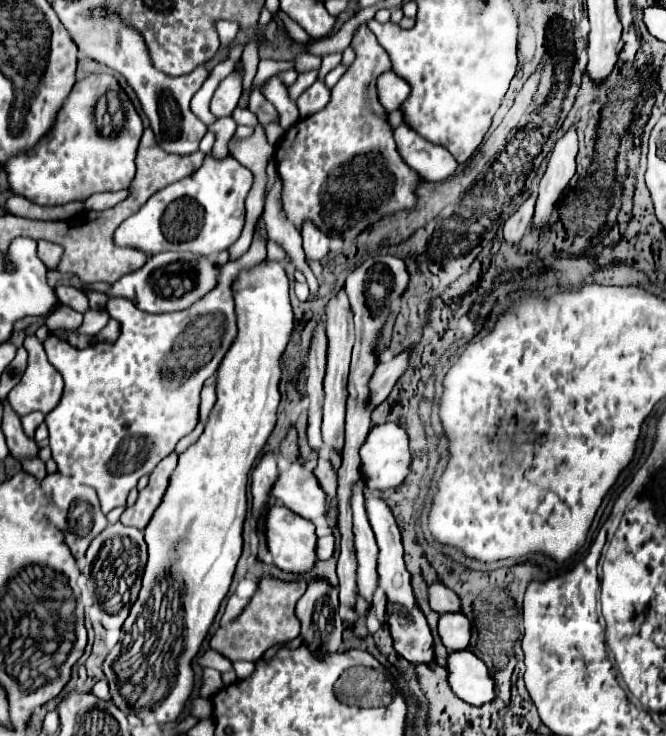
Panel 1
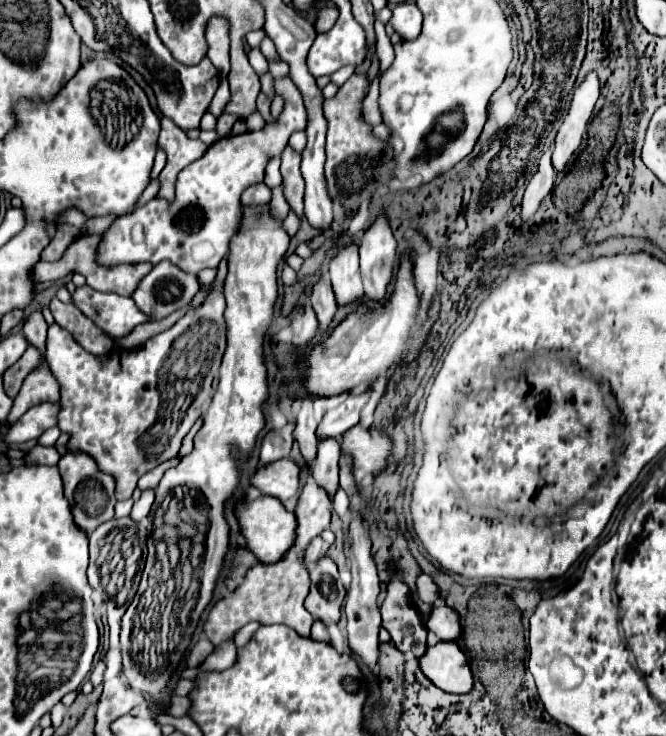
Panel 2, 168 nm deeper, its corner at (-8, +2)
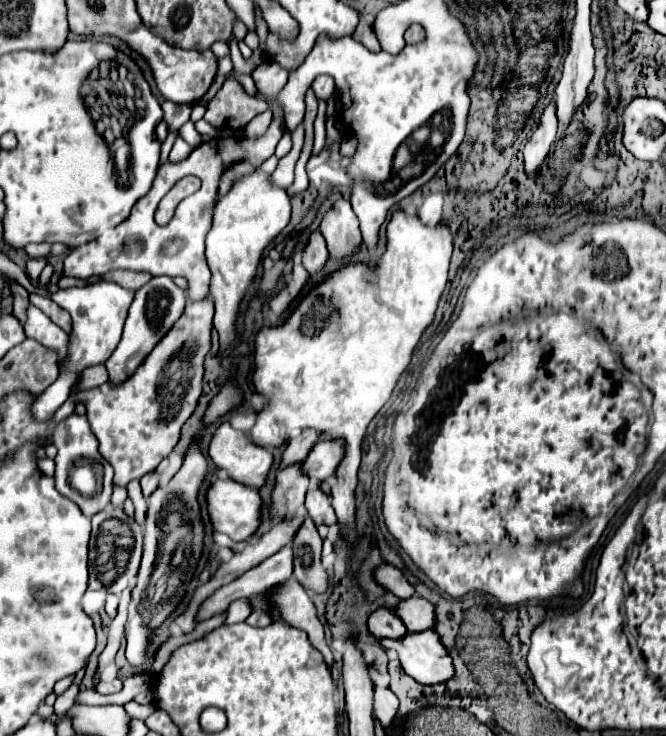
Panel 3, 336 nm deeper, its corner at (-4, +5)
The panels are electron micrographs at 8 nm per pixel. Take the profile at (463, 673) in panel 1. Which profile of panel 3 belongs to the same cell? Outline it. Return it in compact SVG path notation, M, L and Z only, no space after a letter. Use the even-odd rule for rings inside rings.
M435 631L407 633L397 641L381 639L381 645L385 649L395 649L403 671L423 685L437 685L453 679L453 659Z

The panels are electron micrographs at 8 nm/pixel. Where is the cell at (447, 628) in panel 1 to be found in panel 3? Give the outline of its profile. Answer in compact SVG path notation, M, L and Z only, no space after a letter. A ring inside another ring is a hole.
M411 597L411 599L401 601L397 607L397 615L401 617L409 633L435 629L437 625L435 605L423 597Z

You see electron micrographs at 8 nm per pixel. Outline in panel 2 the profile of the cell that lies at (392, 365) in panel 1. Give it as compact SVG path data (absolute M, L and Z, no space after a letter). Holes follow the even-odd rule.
M371 392L351 394L339 406L327 410L317 428L317 438L319 440L325 440L325 438L341 440L343 432L353 428L359 422L359 412L367 404L369 398L371 398Z

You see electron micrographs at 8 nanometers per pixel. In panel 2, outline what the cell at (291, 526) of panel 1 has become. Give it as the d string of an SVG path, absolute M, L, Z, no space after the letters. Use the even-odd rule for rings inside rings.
M261 494L255 500L239 500L235 504L235 516L239 522L239 530L245 538L245 544L257 556L257 560L261 560L261 562L281 560L281 556L285 556L287 548L291 548L293 532L297 526L295 516L293 516L293 512L287 512L277 498Z

